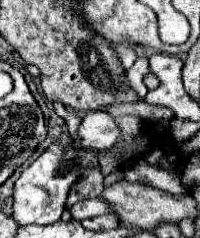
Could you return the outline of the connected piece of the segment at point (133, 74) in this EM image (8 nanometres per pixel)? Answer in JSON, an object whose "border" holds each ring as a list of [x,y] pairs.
{"border":[[[140,55],[136,59],[136,63],[128,69],[128,83],[130,83],[130,87],[134,87],[134,91],[138,93],[140,99],[144,99],[146,93],[148,93],[148,89],[144,85],[144,75],[148,73],[148,69],[150,67],[148,67],[148,57],[146,55]]]}

